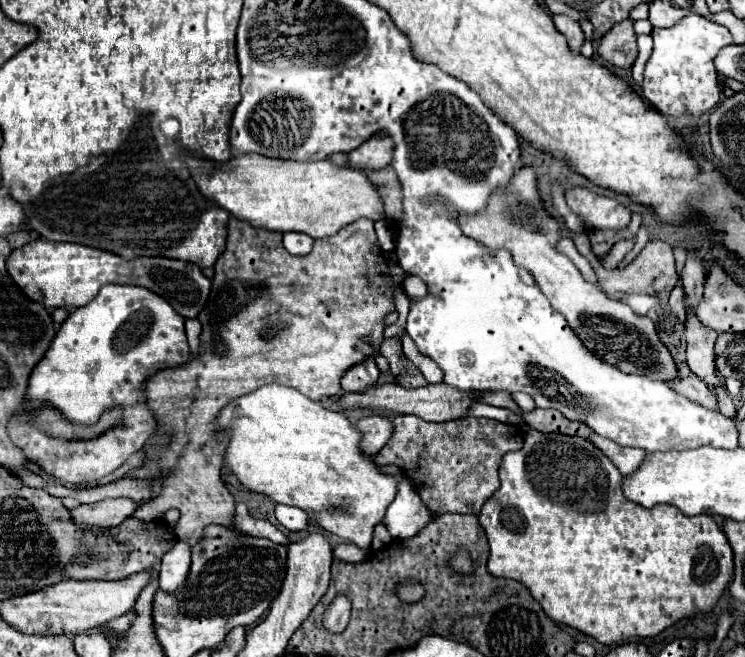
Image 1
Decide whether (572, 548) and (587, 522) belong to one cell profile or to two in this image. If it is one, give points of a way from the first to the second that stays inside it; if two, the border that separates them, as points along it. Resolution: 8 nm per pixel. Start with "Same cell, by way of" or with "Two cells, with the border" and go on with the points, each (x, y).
Same cell, by way of (580, 537)

